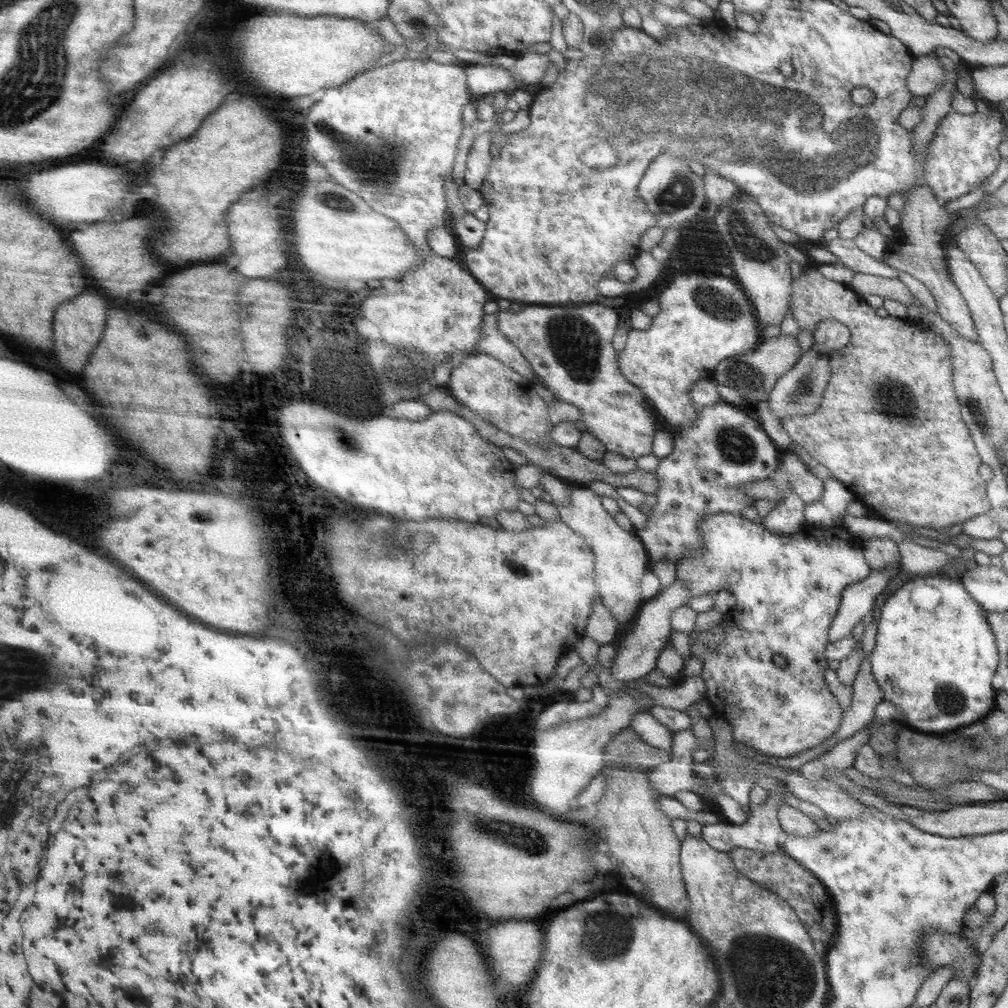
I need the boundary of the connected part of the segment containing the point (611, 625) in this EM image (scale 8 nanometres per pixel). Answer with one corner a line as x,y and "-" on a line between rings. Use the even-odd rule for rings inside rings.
600,599
593,602
587,625
584,632
586,641
595,640
600,646
610,644
616,634
619,626
611,615
611,612
603,605

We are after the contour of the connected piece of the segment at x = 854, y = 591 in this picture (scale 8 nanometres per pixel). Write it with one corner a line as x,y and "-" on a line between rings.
895,562
884,570
872,569
863,581
849,584
842,591
838,612
828,631
829,642
846,638
864,616
873,615
872,606
876,597
888,586
900,568
900,562

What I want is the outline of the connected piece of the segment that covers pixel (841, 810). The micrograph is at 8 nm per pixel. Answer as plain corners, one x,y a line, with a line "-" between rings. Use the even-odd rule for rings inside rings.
790,773
783,781
794,796
819,806
830,822
834,819
854,820
861,816
861,808
865,806
859,798
844,792
840,785
821,777
808,778

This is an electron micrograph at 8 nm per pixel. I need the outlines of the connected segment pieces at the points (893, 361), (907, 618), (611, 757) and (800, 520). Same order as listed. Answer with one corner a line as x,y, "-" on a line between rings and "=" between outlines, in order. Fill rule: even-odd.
813,266
802,271
800,277
793,281
791,304
790,309
800,326
800,330
807,328
813,334
813,330
822,319
836,319
839,323
845,324
852,332
852,346
844,346
827,352
831,364
831,379
824,391
824,397
822,397
818,411
814,411
810,415
783,420
784,429
790,435
793,444
804,448
819,464
826,466
832,472
835,480
848,485
848,488
855,494
855,498
858,498
866,508
876,512
880,518
898,519
917,528
946,531
952,524
962,524
975,516
987,513
991,509
991,502
987,495
987,482
978,473
978,469
983,463
980,455
976,452
977,447
973,442
970,430
966,428
966,422
962,420
962,414
960,414
960,403
953,383
953,356
946,340
934,329
924,329
908,317
904,319
891,316
880,317
875,309
866,303
864,297
850,288
848,284
834,282
834,280
826,278
818,268
=
931,575
914,577
900,585
892,596
884,603
882,612
878,612
877,619
877,641
874,650
870,656
872,665
872,674
876,682
880,685
884,693
884,700
888,700
900,710
900,723
908,728
918,730
927,734
936,734
951,730
956,732
963,727
967,727
977,721
981,722
990,713
995,706
997,690
992,687
992,679
997,674
999,663
998,647
995,641
995,634
992,632
992,627
988,622
987,616
989,613
984,610
983,606
966,590
963,582
959,578
947,577
946,575
=
632,728
619,733
605,746
605,764
608,761
628,761
632,766
652,770
671,760
671,754
648,744
=
792,490
767,515
760,517
757,512
754,512
752,517
773,534
791,534
802,528
802,524
805,522
805,508
805,502
802,502
796,492

